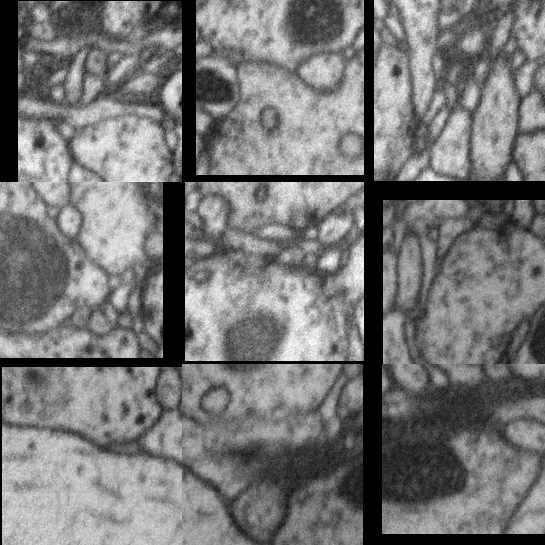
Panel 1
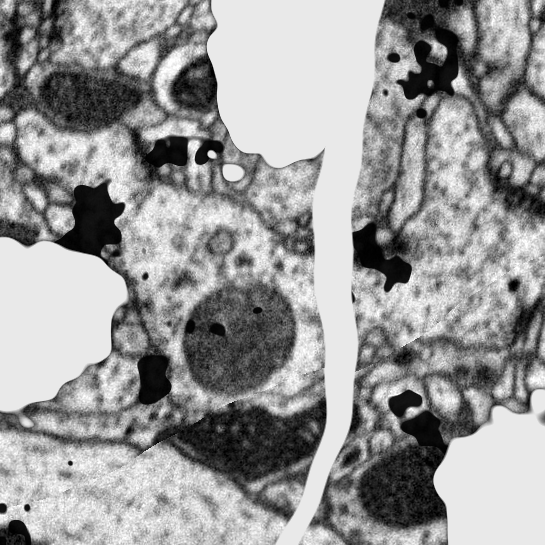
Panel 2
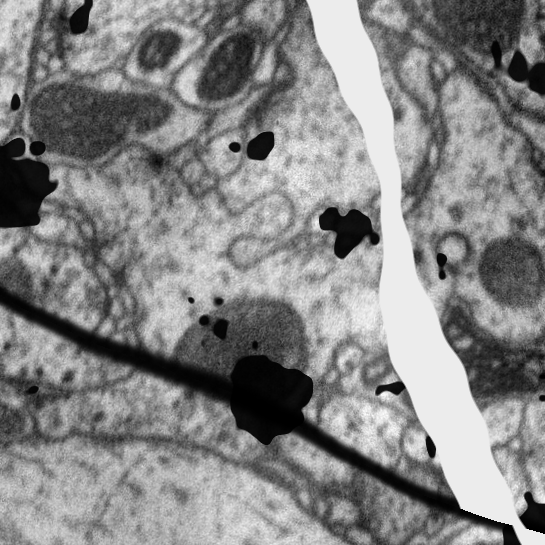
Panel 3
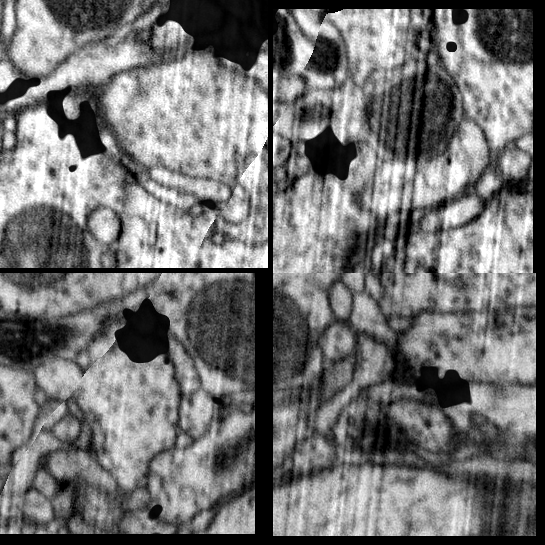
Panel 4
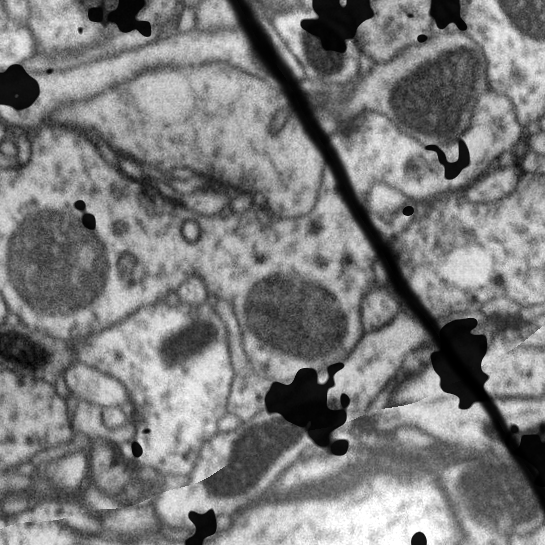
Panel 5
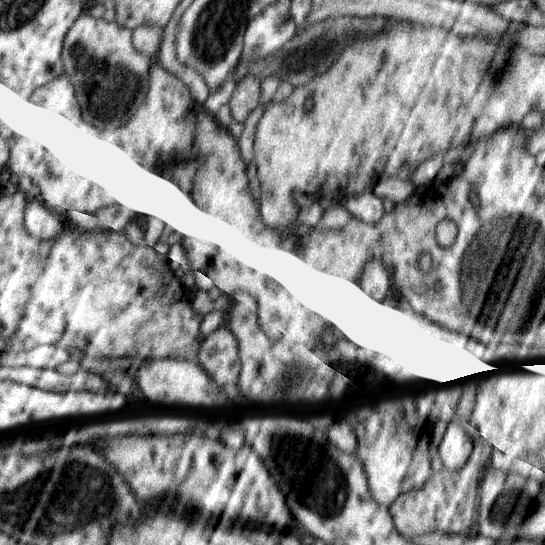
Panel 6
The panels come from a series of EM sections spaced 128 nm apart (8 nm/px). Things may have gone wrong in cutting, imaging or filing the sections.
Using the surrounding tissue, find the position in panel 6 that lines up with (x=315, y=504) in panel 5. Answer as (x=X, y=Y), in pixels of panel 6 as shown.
(x=224, y=512)

